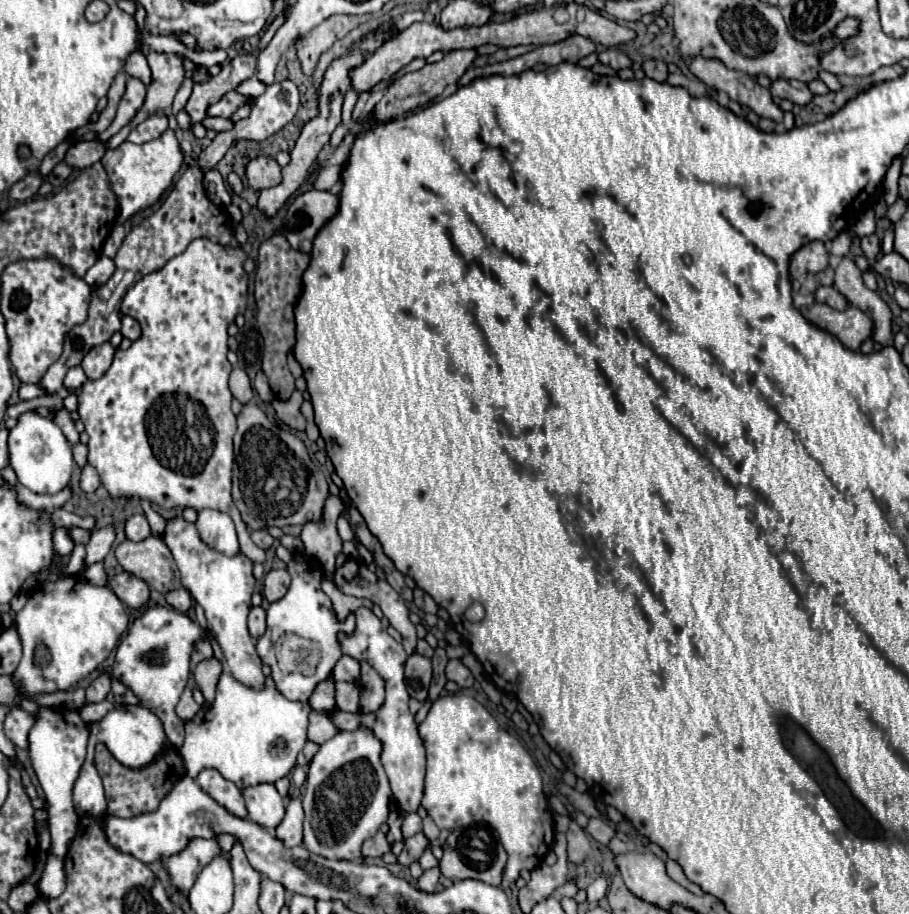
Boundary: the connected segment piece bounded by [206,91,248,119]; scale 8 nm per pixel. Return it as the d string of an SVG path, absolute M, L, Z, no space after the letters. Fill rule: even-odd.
M230 91L230 93L226 93L220 101L212 103L212 105L208 107L206 115L208 115L208 117L224 117L224 119L228 119L228 117L230 117L242 103L246 103L246 101L248 101L248 99L242 97L240 93Z

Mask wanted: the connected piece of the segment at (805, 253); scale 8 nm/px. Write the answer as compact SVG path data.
M812 241L792 255L790 277L800 277L806 273L824 271L830 265L830 251L822 241Z

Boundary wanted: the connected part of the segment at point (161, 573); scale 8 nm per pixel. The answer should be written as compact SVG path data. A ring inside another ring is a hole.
M150 535L138 543L126 539L116 547L116 559L124 571L146 581L160 593L180 587L178 567L162 537Z

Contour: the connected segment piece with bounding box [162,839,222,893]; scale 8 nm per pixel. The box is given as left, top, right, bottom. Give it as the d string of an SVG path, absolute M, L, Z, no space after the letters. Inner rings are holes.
M196 839L188 843L188 849L184 849L184 853L178 853L176 857L166 857L162 863L168 869L172 885L176 885L182 893L188 893L200 869L220 855L222 851L216 839Z

